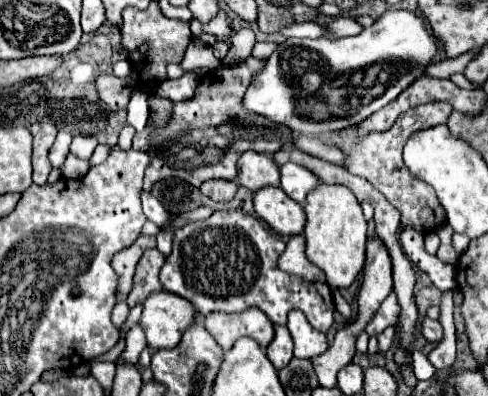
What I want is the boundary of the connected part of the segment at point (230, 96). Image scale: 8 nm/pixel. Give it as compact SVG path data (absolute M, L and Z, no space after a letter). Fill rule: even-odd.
M246 57L236 65L222 65L212 71L212 75L202 79L202 85L196 91L196 97L190 101L174 103L174 117L166 129L156 129L154 139L150 127L134 135L132 147L142 149L150 155L150 165L144 175L144 189L150 191L152 185L164 177L178 177L188 181L194 187L200 187L210 179L228 179L234 181L236 161L244 151L264 151L274 155L280 149L296 149L296 133L284 125L276 125L268 117L258 117L242 109L242 97L250 81L264 69L266 61L256 57Z

